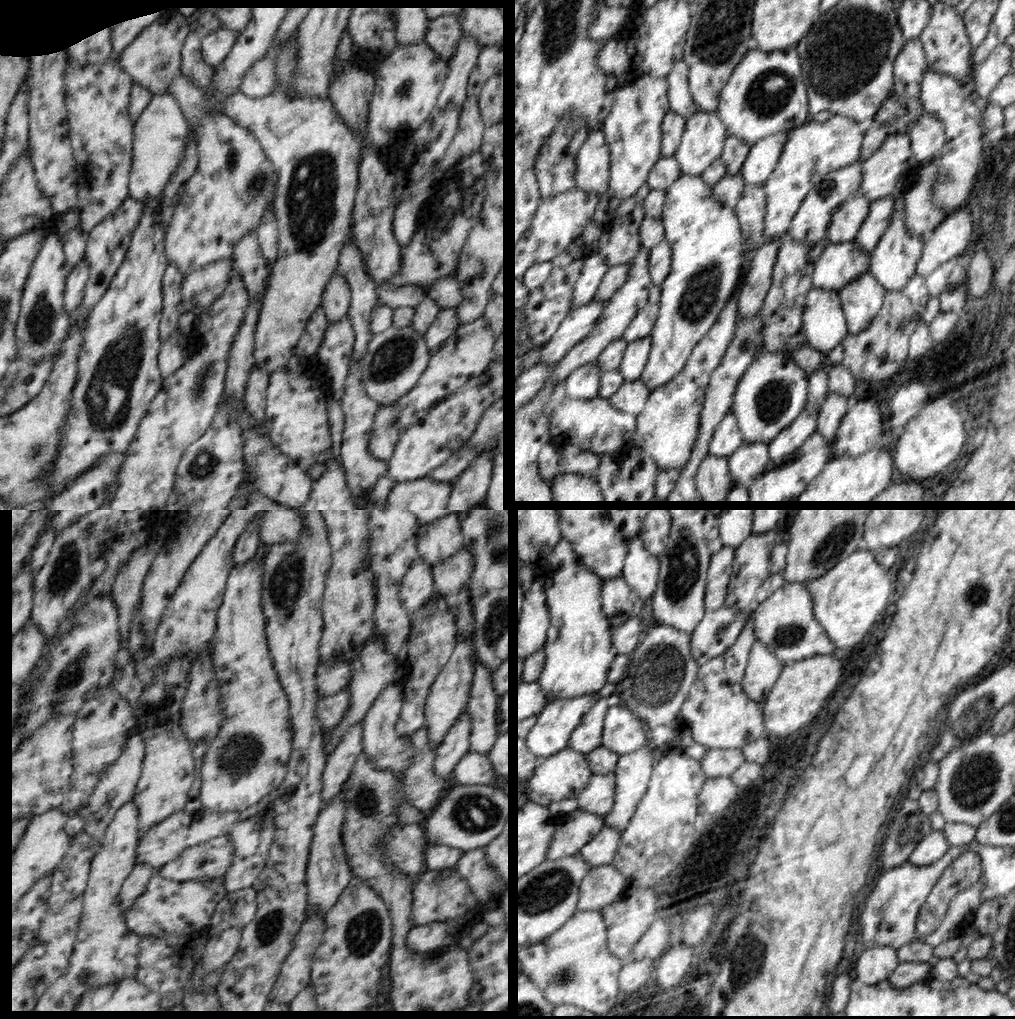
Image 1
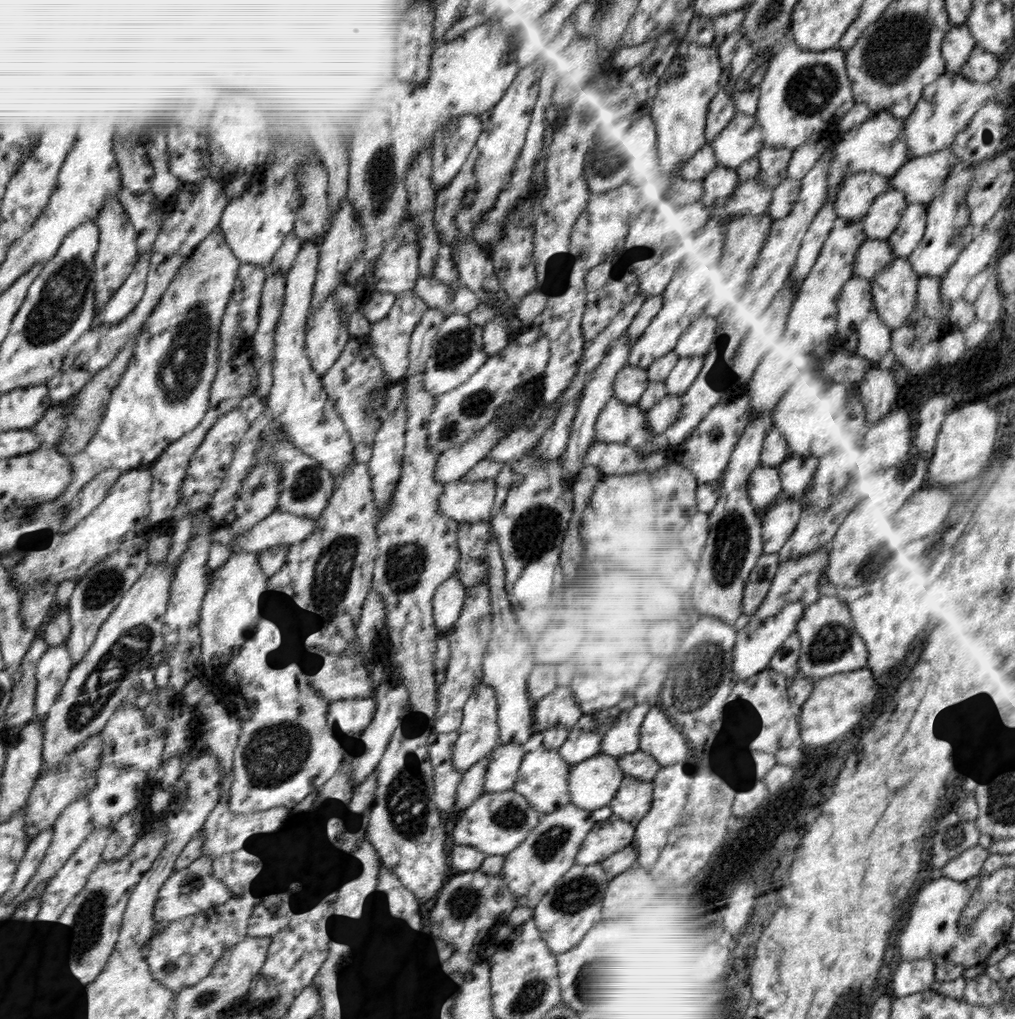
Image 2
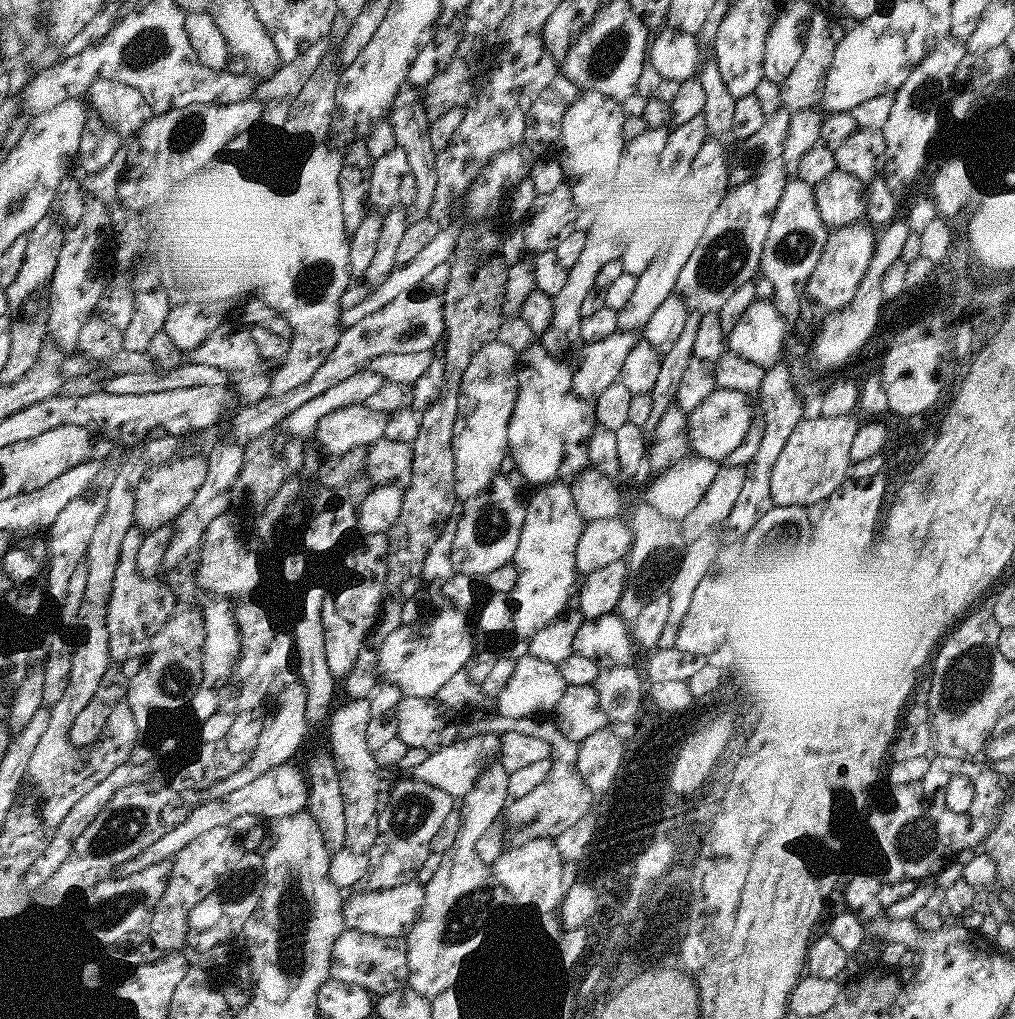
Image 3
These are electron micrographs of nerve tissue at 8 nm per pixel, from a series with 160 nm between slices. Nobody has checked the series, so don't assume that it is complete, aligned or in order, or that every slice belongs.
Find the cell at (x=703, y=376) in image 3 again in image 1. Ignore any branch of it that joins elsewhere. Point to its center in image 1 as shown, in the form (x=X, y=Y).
(x=714, y=479)

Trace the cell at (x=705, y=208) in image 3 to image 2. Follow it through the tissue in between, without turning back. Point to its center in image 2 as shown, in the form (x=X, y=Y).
(x=774, y=161)

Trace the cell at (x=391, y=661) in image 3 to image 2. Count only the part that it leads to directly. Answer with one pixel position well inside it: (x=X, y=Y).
(x=507, y=760)

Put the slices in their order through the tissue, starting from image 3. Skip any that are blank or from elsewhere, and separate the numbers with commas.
3, 2, 1

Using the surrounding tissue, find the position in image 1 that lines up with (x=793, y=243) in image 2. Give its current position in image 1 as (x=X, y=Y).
(x=751, y=244)

